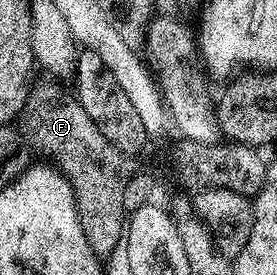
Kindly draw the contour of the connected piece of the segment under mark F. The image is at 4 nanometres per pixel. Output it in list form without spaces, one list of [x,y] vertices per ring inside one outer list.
[[[37,84],[28,99],[27,117],[32,137],[40,144],[41,151],[53,157],[49,158],[72,184],[80,222],[86,239],[90,239],[90,247],[94,247],[97,257],[107,258],[126,231],[122,191],[126,191],[130,168],[124,162],[127,161],[125,154],[98,131],[94,119],[86,115],[76,96],[60,85]]]

